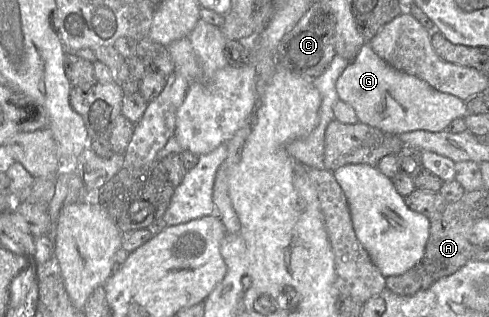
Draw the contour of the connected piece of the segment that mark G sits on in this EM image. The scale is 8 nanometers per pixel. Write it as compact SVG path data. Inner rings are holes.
M368 44L346 67L336 82L339 99L351 106L362 124L400 135L417 130L445 131L451 121L468 115L466 102L432 88L425 81L398 71L381 59Z

